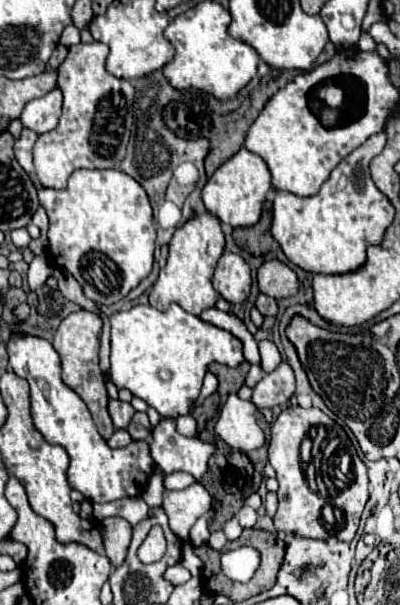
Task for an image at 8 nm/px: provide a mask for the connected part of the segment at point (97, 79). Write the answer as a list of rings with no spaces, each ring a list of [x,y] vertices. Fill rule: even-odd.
[[[100,41],[70,47],[68,57],[58,67],[58,87],[64,95],[60,123],[52,133],[38,137],[34,145],[34,167],[42,187],[64,189],[76,169],[112,169],[126,157],[132,129],[134,87],[126,79],[116,79],[104,67],[108,45]]]

